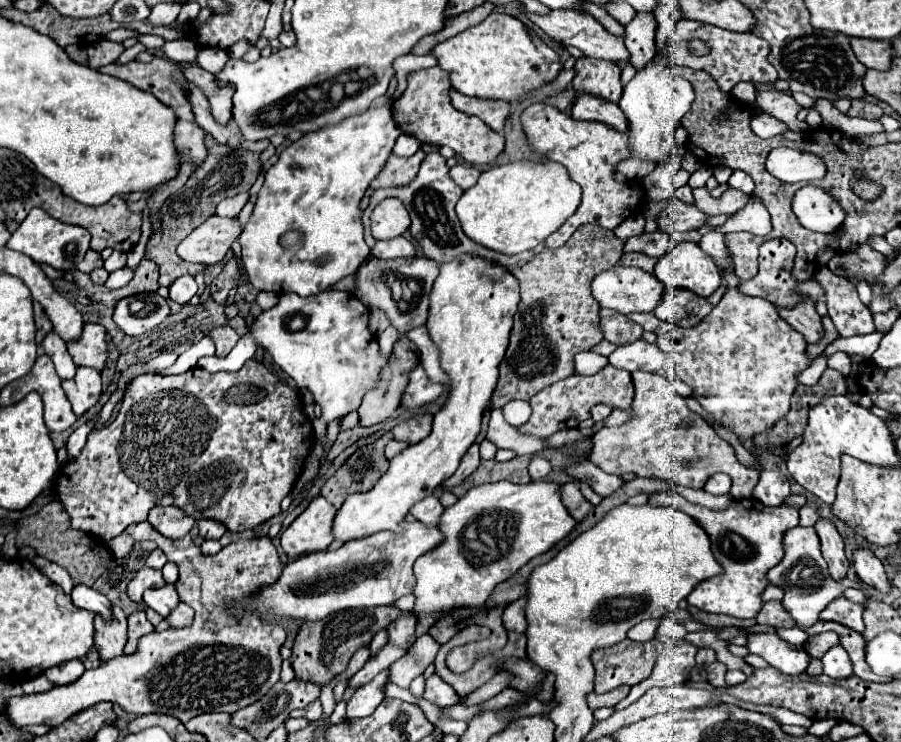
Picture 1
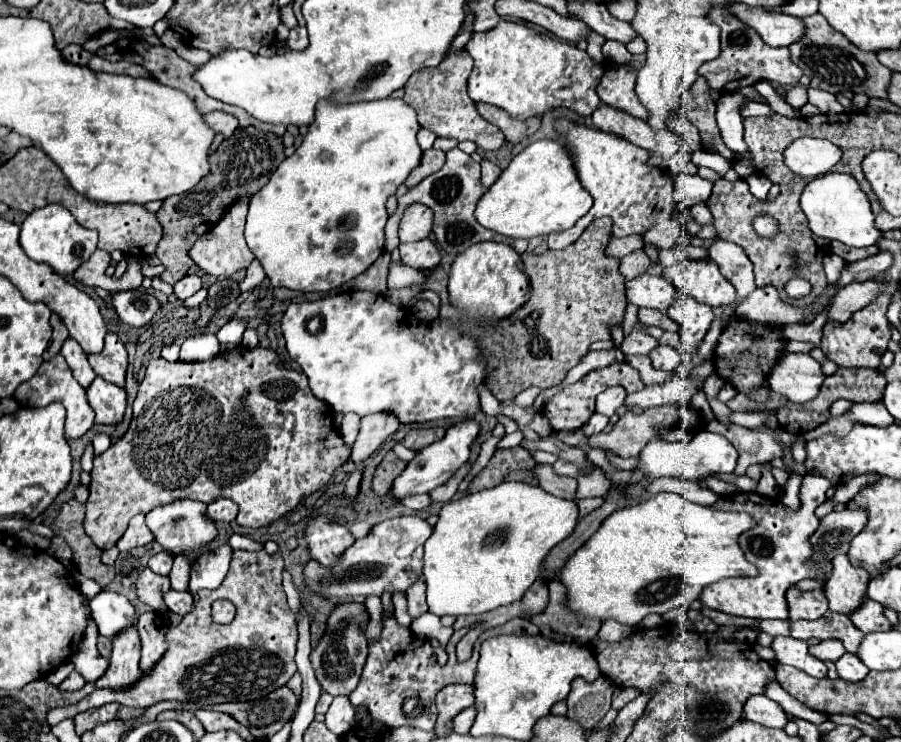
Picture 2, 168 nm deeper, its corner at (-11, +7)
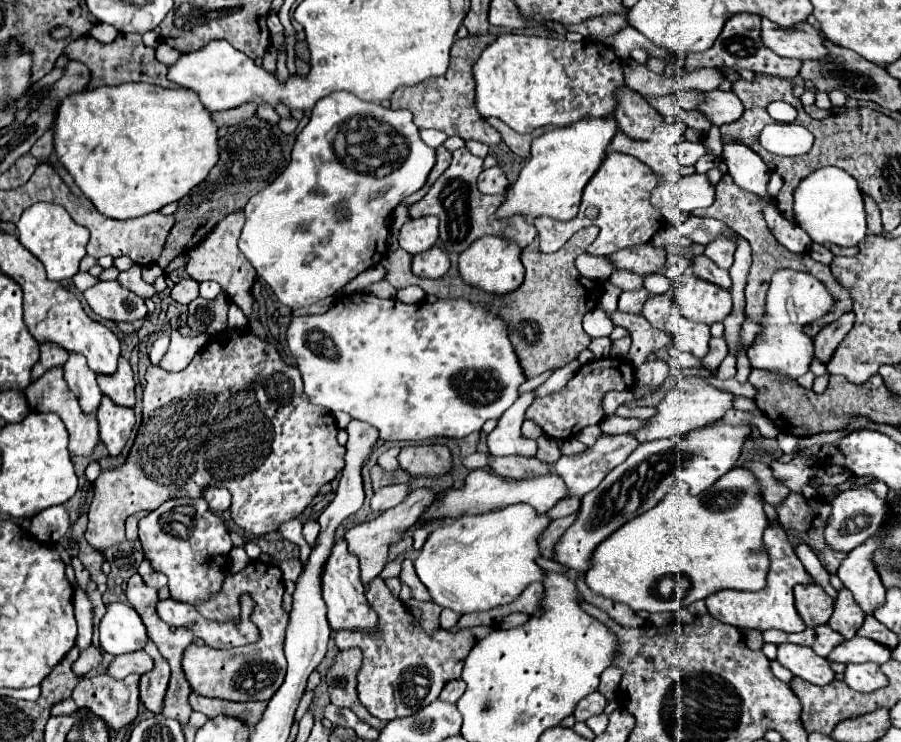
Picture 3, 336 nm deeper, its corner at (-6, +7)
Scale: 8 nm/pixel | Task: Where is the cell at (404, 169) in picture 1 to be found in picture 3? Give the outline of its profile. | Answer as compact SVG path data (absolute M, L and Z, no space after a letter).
M439 146L439 148L437 148L437 164L435 164L435 168L431 170L427 184L433 184L433 182L447 170L449 164L451 164L451 152L449 152L445 146Z

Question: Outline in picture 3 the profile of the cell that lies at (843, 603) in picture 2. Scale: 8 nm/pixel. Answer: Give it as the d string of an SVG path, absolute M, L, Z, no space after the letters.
M843 588L835 600L835 612L829 620L829 626L835 632L839 632L845 640L851 640L857 634L863 620L865 620L863 610L857 606L851 592L847 592L847 588Z

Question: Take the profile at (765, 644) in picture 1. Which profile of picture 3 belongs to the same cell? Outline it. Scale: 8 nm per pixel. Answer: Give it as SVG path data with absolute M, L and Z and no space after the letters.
M781 644L777 662L791 670L795 676L817 684L827 686L835 680L835 672L831 670L829 662L821 656L817 656L811 648L799 646L799 644Z

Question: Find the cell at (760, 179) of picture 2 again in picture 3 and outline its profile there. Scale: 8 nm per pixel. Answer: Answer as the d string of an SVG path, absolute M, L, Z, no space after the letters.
M761 198L761 204L763 204L763 212L765 212L765 220L769 224L769 230L777 234L777 240L791 252L797 252L797 254L803 254L811 248L811 238L805 230L801 230L795 222L783 218L779 214L779 210L773 206L773 204L765 204L765 200Z

